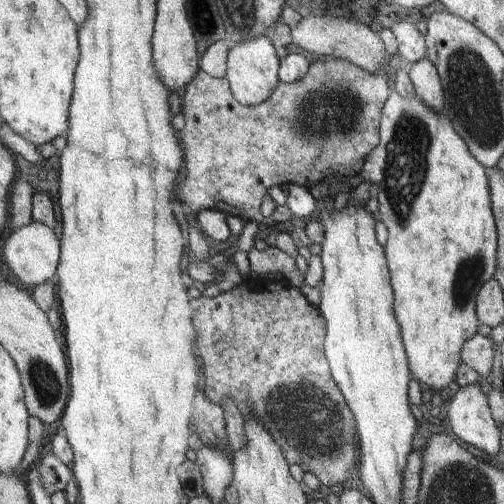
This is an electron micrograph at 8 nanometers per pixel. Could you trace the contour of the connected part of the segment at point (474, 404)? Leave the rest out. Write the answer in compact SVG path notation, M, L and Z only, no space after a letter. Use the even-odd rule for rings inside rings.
M479 383L467 384L460 387L456 394L449 400L448 406L449 423L453 432L468 444L474 444L476 448L484 450L491 458L501 450L501 432L496 421L493 419L488 397L482 392Z

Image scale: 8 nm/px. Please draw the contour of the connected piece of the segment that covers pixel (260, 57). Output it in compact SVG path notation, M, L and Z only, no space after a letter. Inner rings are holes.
M270 35L257 36L254 40L244 41L229 50L227 54L227 75L229 87L234 98L243 105L256 106L264 102L281 83L279 58Z

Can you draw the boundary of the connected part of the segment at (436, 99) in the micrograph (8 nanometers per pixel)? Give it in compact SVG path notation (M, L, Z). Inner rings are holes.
M424 58L414 63L409 72L415 95L432 112L444 112L443 86L436 67Z

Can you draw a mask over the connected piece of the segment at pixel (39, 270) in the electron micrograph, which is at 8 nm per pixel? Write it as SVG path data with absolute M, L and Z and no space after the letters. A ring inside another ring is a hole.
M33 220L30 224L16 229L8 237L3 248L5 263L18 276L23 286L30 291L38 284L52 281L54 274L57 273L60 254L59 240L54 231L45 224Z

